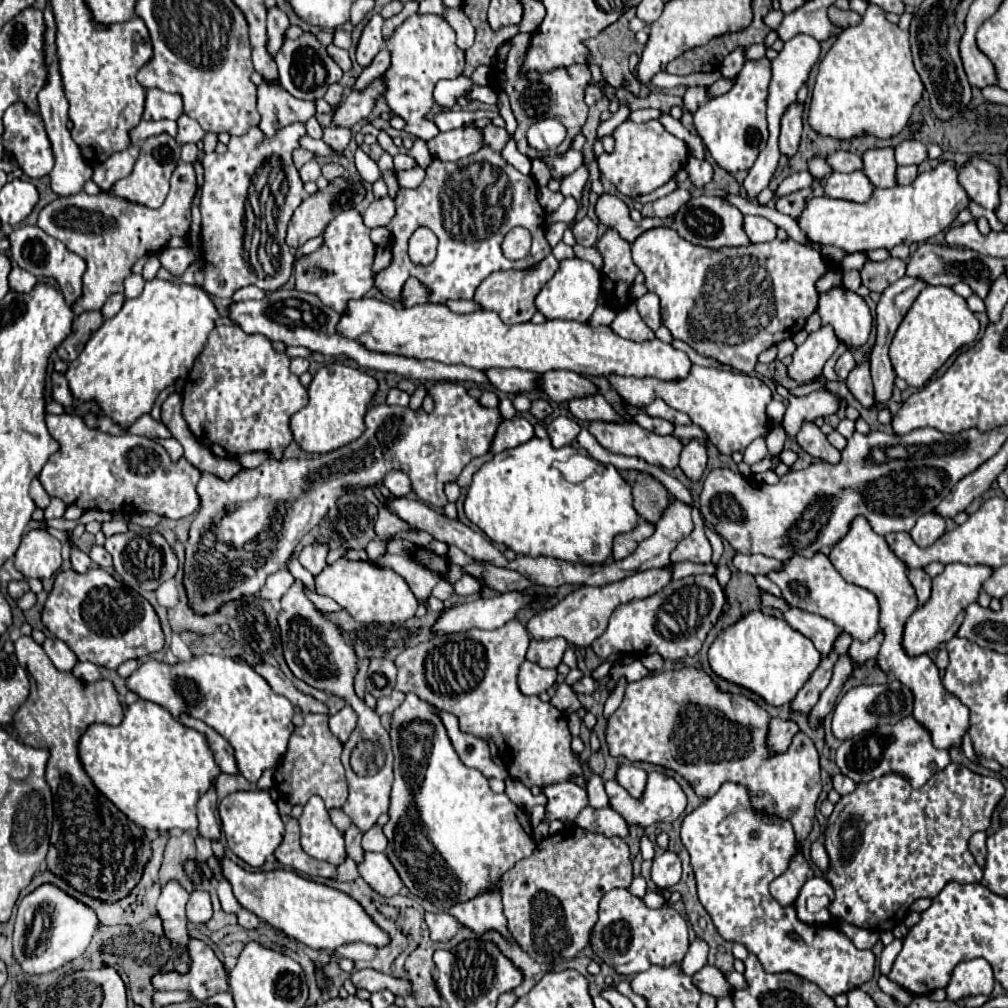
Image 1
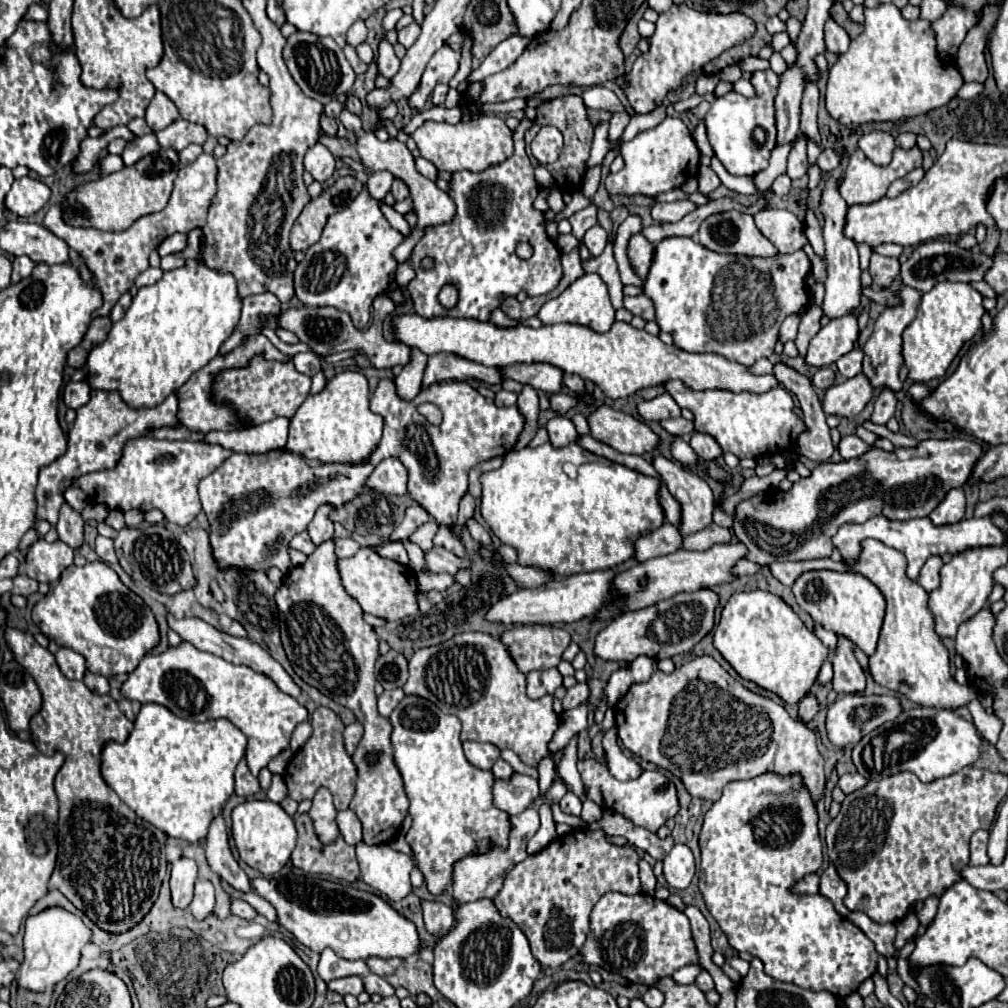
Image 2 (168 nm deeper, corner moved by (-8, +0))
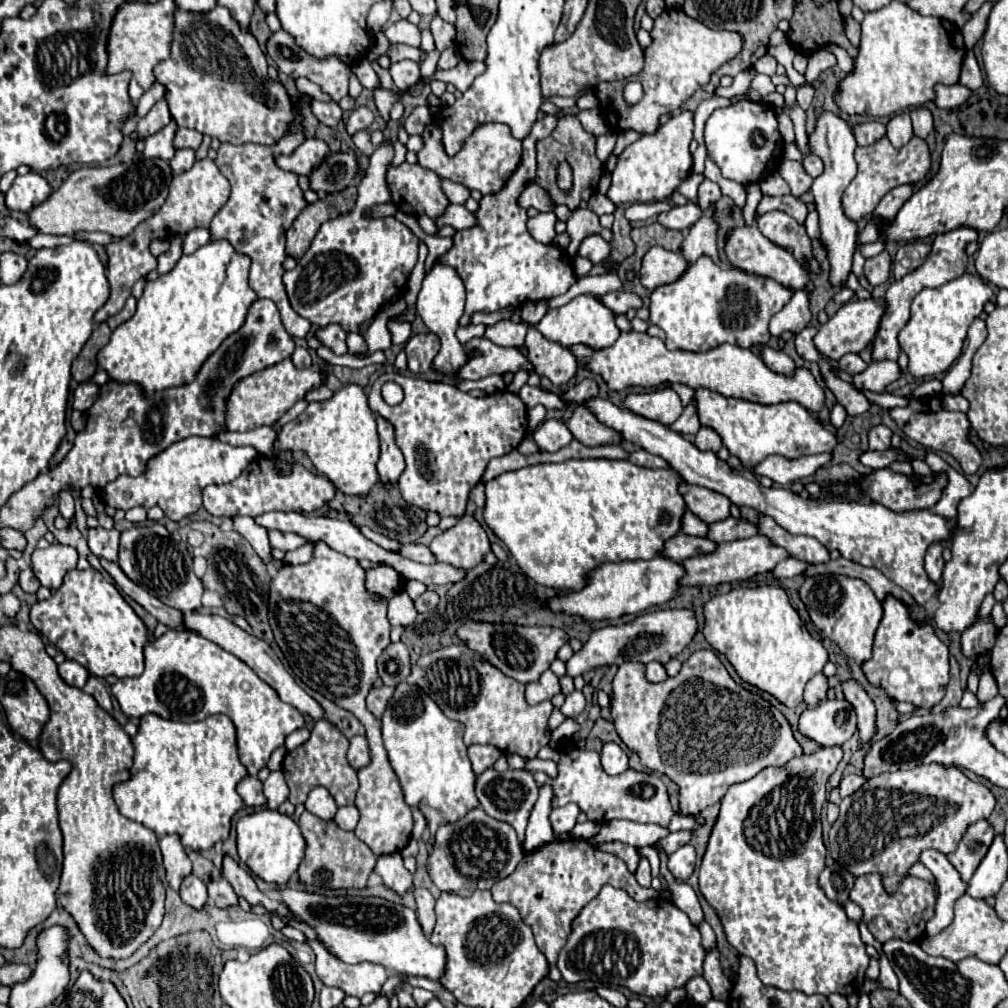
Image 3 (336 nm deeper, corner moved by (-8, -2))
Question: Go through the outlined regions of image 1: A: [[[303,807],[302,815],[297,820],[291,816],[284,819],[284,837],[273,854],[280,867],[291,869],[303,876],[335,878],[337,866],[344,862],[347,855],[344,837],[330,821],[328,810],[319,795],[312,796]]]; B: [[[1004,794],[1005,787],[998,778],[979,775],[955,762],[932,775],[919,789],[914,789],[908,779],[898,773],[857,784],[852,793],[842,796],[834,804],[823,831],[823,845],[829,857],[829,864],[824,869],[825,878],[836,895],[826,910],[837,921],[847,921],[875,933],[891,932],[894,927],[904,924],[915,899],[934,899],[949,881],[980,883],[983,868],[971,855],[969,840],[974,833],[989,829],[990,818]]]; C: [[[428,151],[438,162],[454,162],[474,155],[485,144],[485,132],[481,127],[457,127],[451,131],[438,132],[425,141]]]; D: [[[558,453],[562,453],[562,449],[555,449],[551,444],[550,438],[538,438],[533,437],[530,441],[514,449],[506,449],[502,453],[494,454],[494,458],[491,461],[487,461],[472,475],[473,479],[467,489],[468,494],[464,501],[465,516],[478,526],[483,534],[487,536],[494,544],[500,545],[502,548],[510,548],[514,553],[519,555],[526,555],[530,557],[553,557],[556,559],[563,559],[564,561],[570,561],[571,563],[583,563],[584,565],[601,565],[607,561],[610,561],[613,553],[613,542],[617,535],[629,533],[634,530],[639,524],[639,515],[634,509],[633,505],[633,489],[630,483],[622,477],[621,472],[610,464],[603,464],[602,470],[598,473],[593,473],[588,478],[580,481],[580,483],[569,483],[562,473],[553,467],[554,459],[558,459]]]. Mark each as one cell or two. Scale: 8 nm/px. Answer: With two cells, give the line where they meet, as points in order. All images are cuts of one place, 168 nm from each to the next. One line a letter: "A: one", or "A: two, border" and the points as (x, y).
A: two, border (297, 819), (300, 829), (301, 847), (311, 856), (332, 862), (336, 866)
B: one
C: one
D: one

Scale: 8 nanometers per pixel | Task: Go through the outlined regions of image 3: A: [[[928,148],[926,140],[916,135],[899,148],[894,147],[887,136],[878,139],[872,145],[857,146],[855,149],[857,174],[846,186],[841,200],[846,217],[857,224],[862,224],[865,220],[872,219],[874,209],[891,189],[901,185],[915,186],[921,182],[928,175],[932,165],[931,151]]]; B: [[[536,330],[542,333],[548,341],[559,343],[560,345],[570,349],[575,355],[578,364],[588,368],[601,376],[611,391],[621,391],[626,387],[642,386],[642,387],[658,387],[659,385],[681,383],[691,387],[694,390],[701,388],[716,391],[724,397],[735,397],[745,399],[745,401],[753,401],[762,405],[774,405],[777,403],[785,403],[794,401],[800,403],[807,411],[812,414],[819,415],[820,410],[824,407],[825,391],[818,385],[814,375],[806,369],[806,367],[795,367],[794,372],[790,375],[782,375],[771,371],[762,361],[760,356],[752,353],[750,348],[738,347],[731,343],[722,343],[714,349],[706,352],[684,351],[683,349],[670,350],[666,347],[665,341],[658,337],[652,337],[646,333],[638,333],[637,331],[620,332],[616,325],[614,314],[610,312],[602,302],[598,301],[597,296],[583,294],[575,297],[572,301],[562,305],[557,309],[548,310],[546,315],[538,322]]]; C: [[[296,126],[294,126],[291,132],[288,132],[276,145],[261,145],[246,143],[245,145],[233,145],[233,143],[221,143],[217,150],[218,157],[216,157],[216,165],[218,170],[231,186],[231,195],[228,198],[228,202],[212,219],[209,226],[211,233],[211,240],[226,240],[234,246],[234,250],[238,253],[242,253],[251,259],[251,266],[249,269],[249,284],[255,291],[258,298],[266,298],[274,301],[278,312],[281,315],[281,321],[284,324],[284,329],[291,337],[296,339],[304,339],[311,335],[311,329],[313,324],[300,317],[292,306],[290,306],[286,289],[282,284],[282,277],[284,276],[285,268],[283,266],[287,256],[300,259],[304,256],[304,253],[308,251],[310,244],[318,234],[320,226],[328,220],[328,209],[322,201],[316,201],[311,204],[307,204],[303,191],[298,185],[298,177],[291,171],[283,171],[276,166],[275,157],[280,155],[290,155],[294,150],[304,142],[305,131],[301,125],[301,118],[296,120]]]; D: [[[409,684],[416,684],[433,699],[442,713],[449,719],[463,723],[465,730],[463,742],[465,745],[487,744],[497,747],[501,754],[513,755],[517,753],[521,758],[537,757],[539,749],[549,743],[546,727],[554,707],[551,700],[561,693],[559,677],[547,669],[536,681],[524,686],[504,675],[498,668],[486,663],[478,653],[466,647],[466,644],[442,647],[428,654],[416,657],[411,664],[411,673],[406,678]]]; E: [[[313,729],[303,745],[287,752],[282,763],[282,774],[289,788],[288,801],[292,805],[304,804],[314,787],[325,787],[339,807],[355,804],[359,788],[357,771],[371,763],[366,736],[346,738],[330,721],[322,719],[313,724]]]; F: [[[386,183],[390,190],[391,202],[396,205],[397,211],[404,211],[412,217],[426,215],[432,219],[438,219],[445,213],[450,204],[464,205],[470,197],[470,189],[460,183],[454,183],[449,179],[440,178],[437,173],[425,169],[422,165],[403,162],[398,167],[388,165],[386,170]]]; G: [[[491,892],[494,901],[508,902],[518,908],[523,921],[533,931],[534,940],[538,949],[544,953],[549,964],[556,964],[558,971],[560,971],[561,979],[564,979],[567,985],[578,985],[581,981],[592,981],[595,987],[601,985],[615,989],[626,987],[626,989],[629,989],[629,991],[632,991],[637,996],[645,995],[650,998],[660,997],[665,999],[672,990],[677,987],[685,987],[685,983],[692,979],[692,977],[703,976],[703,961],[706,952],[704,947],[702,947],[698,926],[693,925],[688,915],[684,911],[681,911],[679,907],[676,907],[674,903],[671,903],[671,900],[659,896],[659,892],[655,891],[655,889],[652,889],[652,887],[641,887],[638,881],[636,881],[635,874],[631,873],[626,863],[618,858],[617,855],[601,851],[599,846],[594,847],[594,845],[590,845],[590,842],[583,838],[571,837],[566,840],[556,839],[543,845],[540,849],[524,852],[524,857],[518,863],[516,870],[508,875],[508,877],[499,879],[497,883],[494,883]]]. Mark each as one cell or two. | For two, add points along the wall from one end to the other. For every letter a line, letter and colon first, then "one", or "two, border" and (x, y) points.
A: one
B: two, border (621, 332), (614, 342), (605, 348), (594, 349), (579, 343), (568, 347)
C: two, border (307, 204), (285, 230), (284, 249), (287, 255)
D: two, border (525, 686), (524, 697), (530, 704), (550, 700)
E: two, border (349, 738), (346, 759), (356, 771)
F: two, border (441, 178), (442, 191), (450, 203)
G: two, border (659, 896), (639, 901), (623, 888), (606, 884), (574, 917), (555, 963)

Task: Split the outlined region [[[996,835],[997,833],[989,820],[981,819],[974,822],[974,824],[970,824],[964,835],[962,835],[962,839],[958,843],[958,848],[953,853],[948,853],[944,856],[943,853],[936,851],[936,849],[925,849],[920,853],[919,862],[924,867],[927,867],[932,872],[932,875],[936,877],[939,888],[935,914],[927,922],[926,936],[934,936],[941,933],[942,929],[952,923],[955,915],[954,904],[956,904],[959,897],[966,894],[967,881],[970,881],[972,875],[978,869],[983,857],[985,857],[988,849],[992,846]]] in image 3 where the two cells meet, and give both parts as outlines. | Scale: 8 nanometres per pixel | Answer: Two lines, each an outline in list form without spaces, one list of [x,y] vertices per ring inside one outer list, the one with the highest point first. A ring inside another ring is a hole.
[[[981,819],[970,824],[955,851],[946,854],[946,859],[956,868],[962,881],[970,881],[996,835],[989,820]]]
[[[936,849],[922,851],[919,862],[936,877],[939,888],[934,917],[931,917],[926,925],[926,936],[934,936],[952,923],[955,915],[954,904],[959,897],[966,894],[968,885],[962,881],[958,871],[946,856]]]

